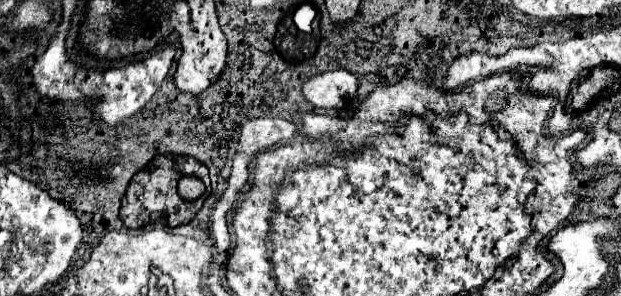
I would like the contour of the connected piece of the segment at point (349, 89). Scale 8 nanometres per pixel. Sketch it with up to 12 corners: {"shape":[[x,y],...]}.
{"shape":[[348,70],[308,78],[302,94],[316,108],[340,110],[358,84]]}

